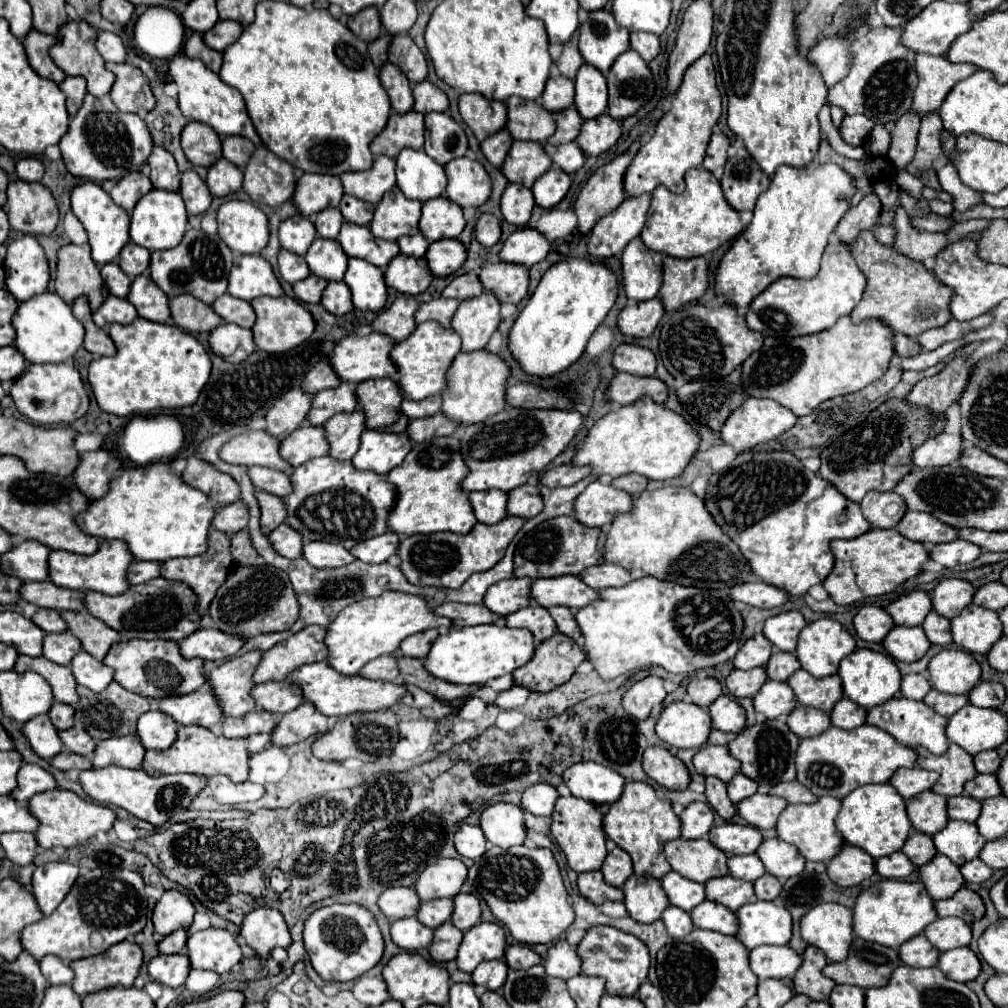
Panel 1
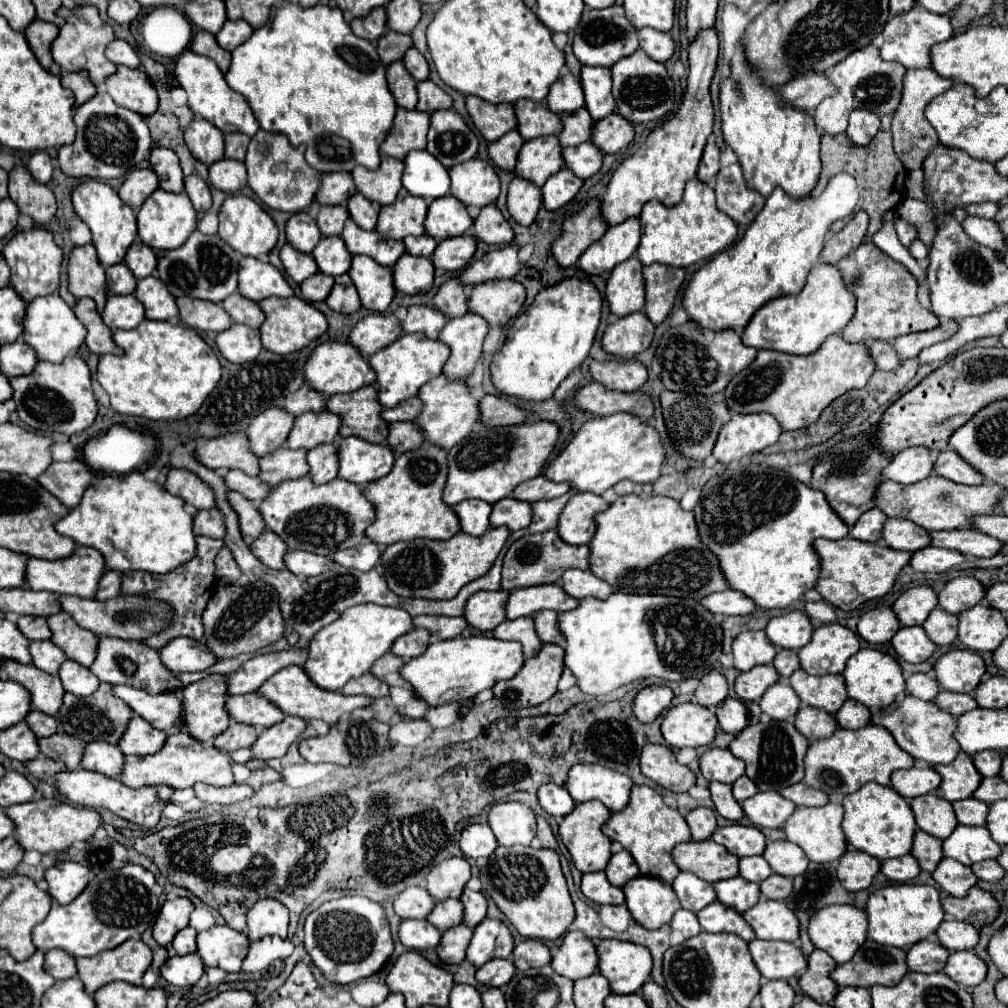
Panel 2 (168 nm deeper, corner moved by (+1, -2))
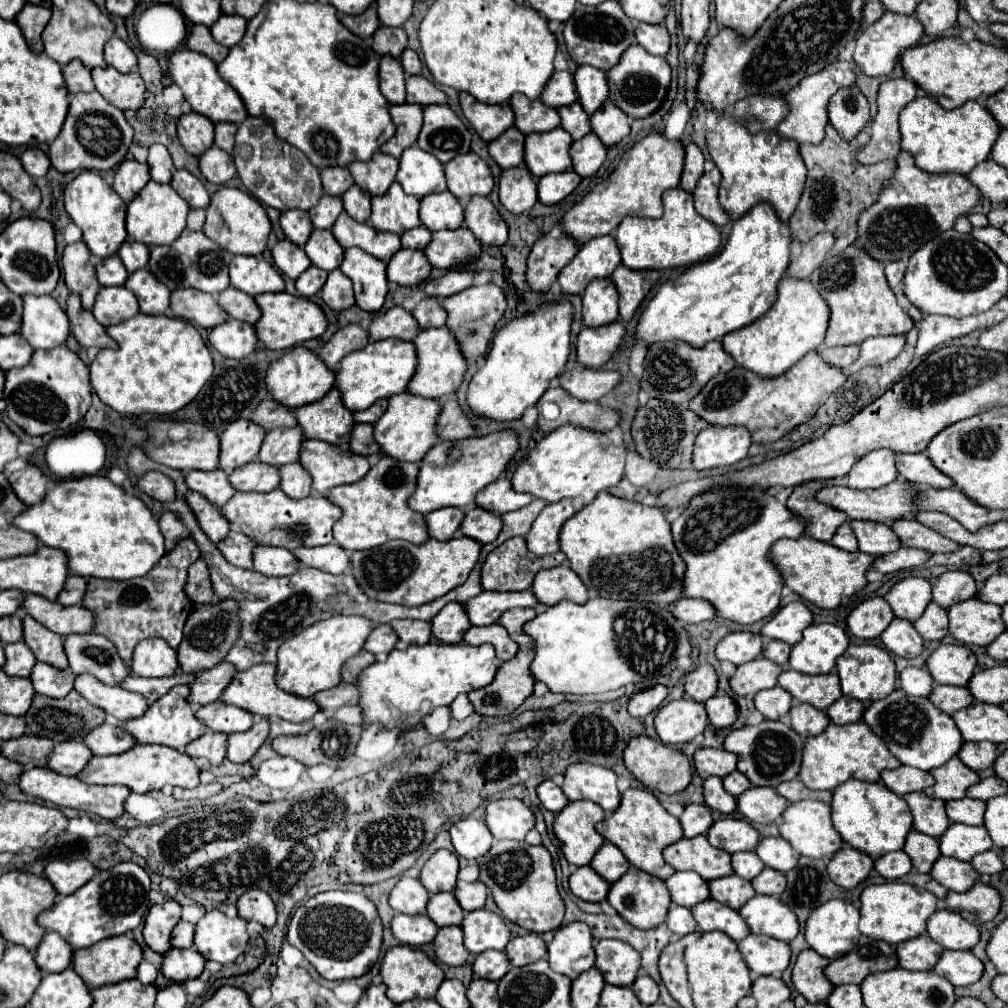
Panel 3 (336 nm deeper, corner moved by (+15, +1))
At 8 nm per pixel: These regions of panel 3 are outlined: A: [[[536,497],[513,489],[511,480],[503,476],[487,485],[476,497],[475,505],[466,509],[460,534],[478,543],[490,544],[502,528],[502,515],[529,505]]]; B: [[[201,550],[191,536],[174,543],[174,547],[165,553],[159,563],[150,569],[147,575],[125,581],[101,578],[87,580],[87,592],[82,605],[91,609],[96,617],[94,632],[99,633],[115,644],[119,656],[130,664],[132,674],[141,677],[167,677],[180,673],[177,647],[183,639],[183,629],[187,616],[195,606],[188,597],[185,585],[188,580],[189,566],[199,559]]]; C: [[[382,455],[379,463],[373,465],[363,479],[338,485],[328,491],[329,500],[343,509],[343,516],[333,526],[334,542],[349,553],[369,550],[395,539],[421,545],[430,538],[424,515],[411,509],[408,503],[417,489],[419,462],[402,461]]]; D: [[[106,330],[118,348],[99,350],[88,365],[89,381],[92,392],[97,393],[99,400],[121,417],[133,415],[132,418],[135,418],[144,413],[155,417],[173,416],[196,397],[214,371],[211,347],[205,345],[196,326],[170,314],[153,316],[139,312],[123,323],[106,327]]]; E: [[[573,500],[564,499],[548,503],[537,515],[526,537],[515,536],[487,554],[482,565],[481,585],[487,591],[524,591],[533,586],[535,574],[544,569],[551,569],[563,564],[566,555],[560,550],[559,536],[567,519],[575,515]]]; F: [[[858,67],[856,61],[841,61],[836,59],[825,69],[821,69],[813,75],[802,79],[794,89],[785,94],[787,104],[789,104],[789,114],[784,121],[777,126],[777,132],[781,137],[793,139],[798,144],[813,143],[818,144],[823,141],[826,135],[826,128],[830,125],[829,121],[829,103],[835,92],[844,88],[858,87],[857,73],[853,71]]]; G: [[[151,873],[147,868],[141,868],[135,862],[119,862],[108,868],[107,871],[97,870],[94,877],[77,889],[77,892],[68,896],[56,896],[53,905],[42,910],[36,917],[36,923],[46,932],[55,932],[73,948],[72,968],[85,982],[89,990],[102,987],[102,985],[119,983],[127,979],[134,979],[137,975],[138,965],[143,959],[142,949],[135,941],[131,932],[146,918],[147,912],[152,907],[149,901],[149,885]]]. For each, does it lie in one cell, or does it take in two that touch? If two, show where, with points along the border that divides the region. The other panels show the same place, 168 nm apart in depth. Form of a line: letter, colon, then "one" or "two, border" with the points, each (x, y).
A: two, border (475, 505), (487, 508), (501, 515)
B: two, border (175, 648), (159, 636), (148, 636), (135, 646), (130, 663)
C: one
D: one
E: two, border (526, 537), (527, 549), (537, 556), (560, 550)
F: one
G: two, border (130, 933), (109, 936), (98, 940), (88, 947), (76, 948), (74, 950)

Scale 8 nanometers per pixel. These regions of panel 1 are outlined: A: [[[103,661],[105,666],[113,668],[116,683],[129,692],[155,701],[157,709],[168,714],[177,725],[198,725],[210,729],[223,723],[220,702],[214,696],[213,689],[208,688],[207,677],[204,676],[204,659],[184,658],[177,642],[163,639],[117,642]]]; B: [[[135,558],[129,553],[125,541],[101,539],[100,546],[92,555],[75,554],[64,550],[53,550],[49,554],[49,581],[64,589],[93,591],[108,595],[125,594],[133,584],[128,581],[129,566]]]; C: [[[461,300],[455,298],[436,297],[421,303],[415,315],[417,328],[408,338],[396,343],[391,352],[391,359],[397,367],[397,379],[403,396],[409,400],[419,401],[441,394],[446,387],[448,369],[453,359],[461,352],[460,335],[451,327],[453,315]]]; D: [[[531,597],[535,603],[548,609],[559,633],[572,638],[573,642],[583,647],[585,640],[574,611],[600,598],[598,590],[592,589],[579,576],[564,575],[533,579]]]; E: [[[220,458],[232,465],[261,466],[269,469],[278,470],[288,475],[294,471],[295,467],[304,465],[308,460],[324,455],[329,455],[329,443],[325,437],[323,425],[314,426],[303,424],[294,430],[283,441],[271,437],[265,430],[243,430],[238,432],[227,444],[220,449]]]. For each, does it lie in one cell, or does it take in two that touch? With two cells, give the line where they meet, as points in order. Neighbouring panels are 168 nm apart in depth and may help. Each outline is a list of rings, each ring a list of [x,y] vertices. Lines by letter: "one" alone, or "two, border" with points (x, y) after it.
A: two, border (207, 688), (200, 688), (189, 693), (161, 697), (154, 700)
B: one
C: two, border (417, 324), (428, 320), (435, 320), (446, 327), (450, 327)
D: two, border (548, 609), (554, 605), (566, 605), (574, 610)
E: two, border (281, 441), (279, 443), (279, 455), (295, 466)

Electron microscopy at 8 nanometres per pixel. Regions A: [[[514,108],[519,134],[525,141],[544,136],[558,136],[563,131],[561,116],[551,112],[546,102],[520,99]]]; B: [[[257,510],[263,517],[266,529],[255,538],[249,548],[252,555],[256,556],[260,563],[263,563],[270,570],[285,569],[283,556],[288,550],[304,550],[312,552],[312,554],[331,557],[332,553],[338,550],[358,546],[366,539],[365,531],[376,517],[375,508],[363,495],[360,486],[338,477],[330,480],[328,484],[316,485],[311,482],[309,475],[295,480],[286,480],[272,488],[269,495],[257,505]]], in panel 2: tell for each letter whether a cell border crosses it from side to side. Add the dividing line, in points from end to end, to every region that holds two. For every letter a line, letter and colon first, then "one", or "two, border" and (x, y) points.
A: one
B: two, border (266, 529), (273, 531), (288, 549)

